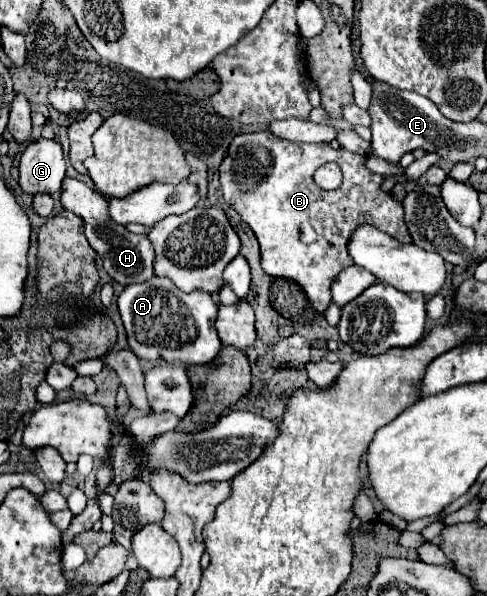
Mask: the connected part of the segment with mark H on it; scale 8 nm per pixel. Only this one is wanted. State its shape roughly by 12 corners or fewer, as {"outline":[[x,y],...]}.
{"outline":[[64,178],[60,204],[84,234],[114,282],[154,276],[144,234],[112,224],[108,200]]}

